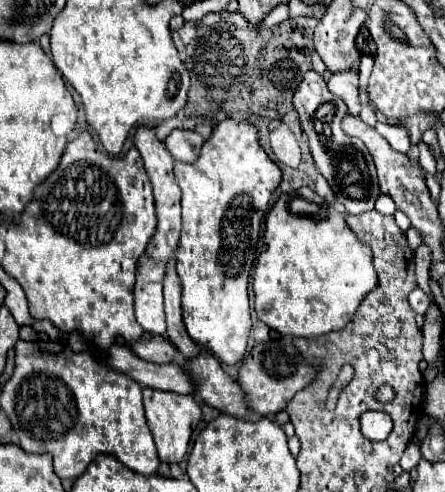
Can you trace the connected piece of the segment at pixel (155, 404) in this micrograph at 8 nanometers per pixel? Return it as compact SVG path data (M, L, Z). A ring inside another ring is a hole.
M144 389L144 409L146 409L148 427L156 441L160 461L162 463L180 463L188 451L192 431L200 423L200 415L202 415L194 397L178 395L178 393L170 393L170 391L158 391L158 389Z

